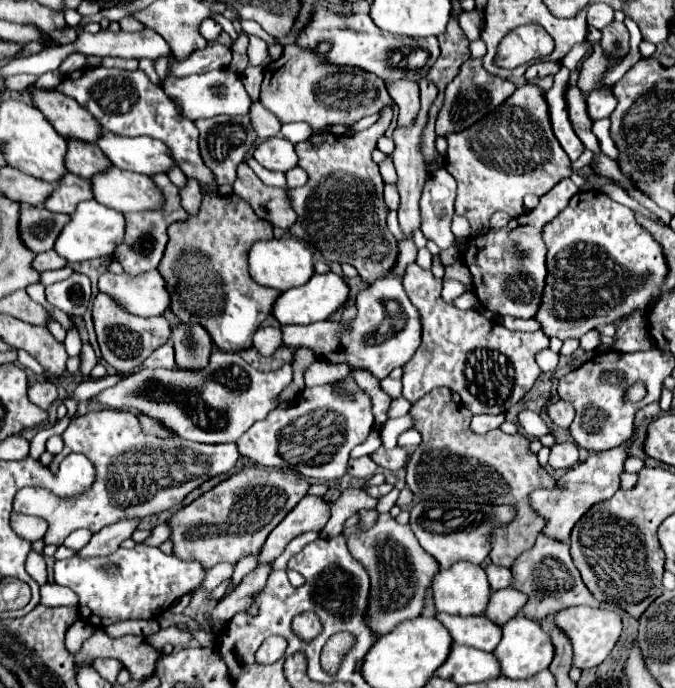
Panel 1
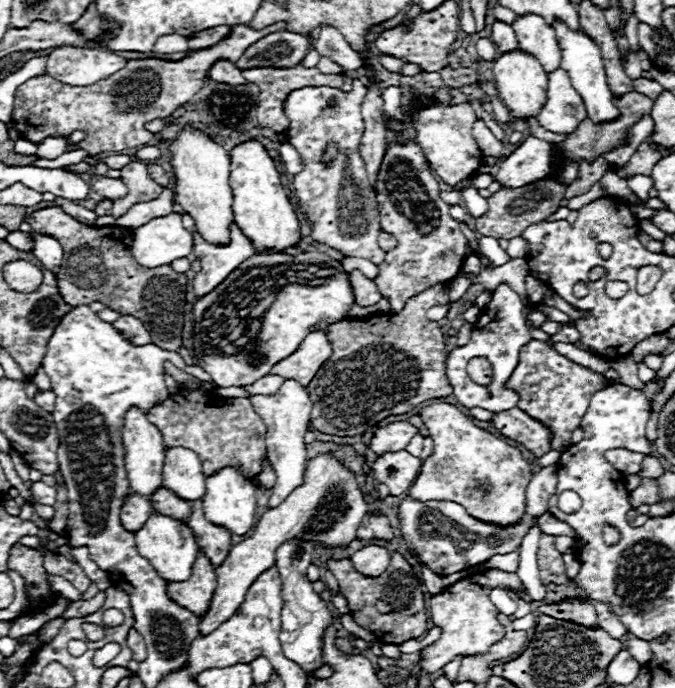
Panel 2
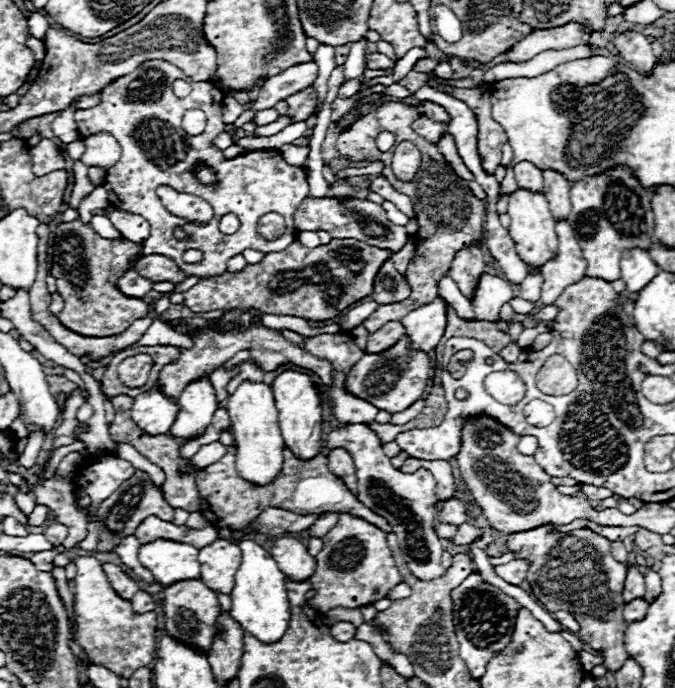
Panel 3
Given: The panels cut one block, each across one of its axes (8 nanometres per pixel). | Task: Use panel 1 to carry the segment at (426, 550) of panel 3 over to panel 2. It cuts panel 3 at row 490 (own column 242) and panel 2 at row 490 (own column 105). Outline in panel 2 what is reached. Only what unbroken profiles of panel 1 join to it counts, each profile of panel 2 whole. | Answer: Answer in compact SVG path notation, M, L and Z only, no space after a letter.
M400 450L378 456L378 460L372 464L372 474L380 484L386 484L390 488L392 496L398 496L412 486L420 472L420 466L420 458L408 454L406 450Z

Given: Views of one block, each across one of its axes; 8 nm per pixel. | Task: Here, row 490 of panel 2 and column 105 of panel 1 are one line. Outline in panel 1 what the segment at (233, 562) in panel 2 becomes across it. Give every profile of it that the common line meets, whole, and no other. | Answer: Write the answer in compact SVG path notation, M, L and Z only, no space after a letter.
M104 292L96 296L92 316L94 316L94 328L96 328L98 344L102 350L102 358L120 372L128 372L140 366L158 346L162 346L170 338L170 318L168 316L140 318L140 316L128 314Z

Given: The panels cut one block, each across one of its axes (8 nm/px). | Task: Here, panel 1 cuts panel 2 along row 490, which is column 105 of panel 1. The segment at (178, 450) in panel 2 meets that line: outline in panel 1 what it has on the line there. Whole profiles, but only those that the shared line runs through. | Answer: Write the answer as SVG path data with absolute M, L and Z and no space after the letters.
M116 166L102 174L96 174L92 178L92 190L94 198L100 204L120 212L164 208L164 194L150 176L120 170Z

